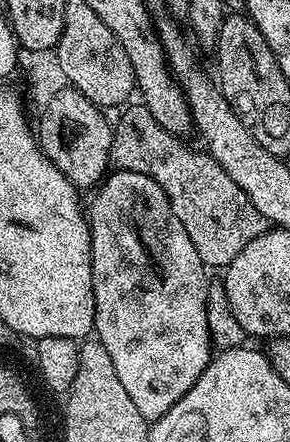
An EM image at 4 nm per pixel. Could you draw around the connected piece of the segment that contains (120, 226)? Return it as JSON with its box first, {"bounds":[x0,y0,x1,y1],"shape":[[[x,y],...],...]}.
{"bounds":[90,171,213,422],"shape":[[[112,171],[90,208],[94,333],[116,367],[121,386],[148,422],[159,420],[196,384],[213,355],[206,302],[209,272],[189,234],[173,214],[171,200],[157,182],[136,171]]]}

